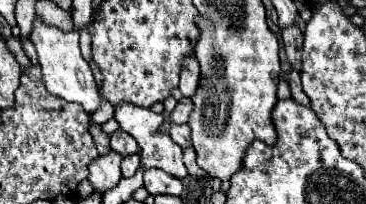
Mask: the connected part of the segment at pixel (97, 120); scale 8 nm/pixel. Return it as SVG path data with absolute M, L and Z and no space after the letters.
M103 101L103 103L101 103L101 109L97 109L97 113L91 115L91 123L103 125L105 121L113 119L113 113L115 113L115 107L109 105L109 101Z

